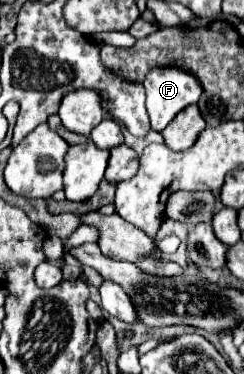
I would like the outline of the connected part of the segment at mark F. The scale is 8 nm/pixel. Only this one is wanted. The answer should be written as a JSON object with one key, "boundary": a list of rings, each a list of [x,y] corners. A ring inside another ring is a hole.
{"boundary":[[[175,67],[149,71],[143,85],[153,131],[163,131],[181,109],[197,103],[201,97],[199,81],[195,81],[191,73],[183,73]]]}

